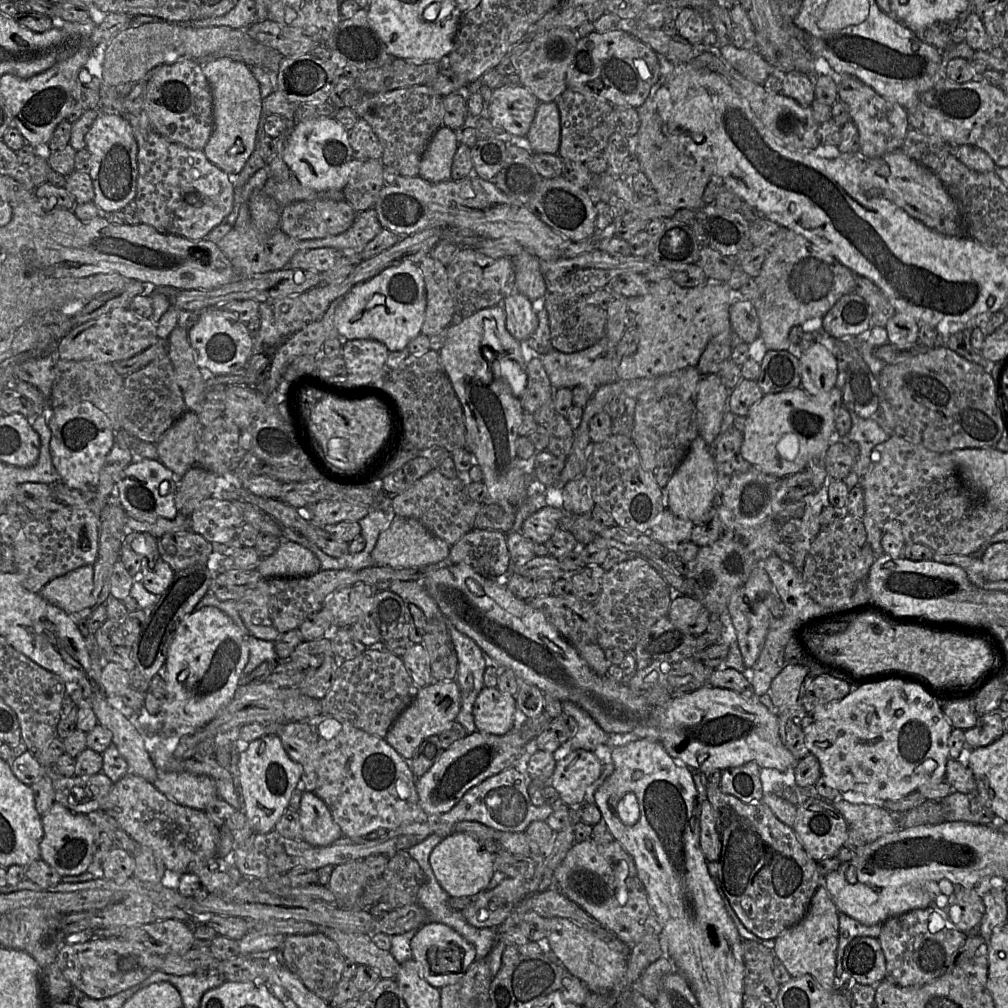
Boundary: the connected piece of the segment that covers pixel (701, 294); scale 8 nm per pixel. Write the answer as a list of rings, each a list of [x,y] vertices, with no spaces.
[[[672,278],[651,281],[644,295],[627,298],[628,310],[635,313],[639,342],[635,353],[623,358],[616,368],[619,379],[631,380],[643,377],[658,377],[688,366],[697,366],[700,356],[708,342],[718,334],[732,332],[730,306],[736,300],[747,300],[740,290],[732,290],[724,282],[707,282],[693,288],[679,286]]]

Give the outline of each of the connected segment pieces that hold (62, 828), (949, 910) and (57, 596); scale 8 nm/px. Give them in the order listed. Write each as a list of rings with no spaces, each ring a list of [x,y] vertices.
[[[54,802],[50,809],[42,815],[41,822],[43,837],[39,845],[40,859],[62,877],[78,876],[87,872],[92,862],[96,835],[99,832],[88,815],[74,813]]]
[[[942,879],[940,894],[928,908],[933,908],[944,919],[947,928],[969,934],[979,927],[985,908],[983,899],[974,888]]]
[[[86,565],[51,580],[39,593],[68,614],[78,614],[90,609],[93,589],[93,565]]]

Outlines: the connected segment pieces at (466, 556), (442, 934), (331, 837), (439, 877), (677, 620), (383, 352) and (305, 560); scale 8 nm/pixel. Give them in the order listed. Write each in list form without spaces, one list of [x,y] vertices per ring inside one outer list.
[[[472,529],[451,546],[448,561],[465,564],[486,578],[503,579],[512,568],[506,533]]]
[[[427,923],[419,928],[411,941],[411,949],[423,978],[437,989],[457,983],[476,961],[475,947],[454,929],[442,923]]]
[[[303,792],[299,816],[303,840],[312,846],[327,846],[343,836],[326,803],[312,792]]]
[[[452,833],[442,839],[430,854],[436,880],[450,897],[471,897],[485,891],[494,873],[493,856],[473,836]]]
[[[679,595],[671,601],[667,616],[682,630],[699,636],[707,632],[711,614],[694,597]]]
[[[340,334],[338,338],[343,345],[341,355],[348,374],[378,374],[386,368],[389,350],[382,342],[373,339],[348,340]]]
[[[283,540],[273,555],[261,559],[257,570],[267,579],[313,575],[321,568],[313,552],[294,541]]]

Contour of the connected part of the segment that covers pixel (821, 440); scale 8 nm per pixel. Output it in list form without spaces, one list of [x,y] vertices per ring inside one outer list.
[[[801,387],[774,394],[765,394],[759,402],[750,407],[745,416],[741,455],[753,467],[778,478],[798,473],[806,468],[812,457],[825,456],[834,440],[835,414],[841,405],[843,405],[842,391],[837,387],[820,396],[812,396]]]

